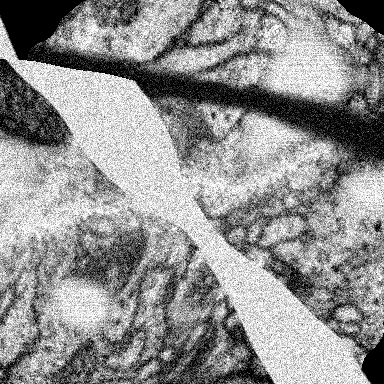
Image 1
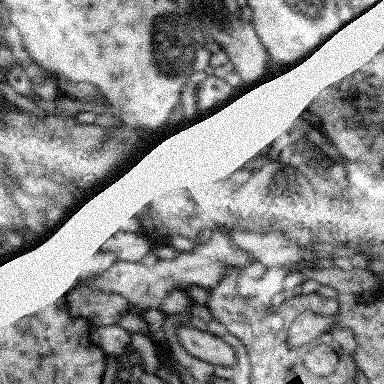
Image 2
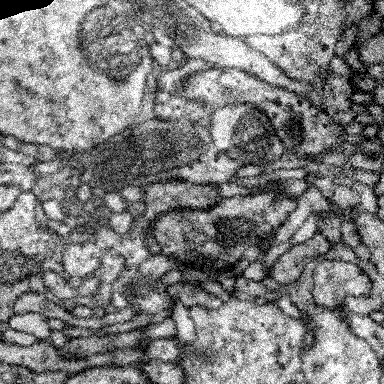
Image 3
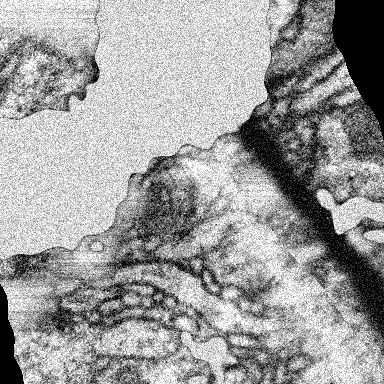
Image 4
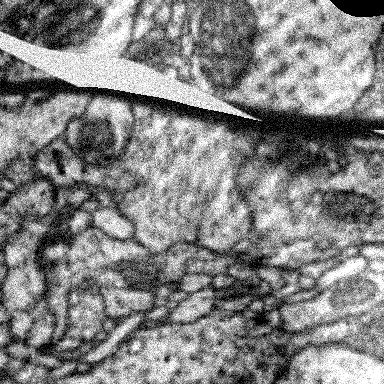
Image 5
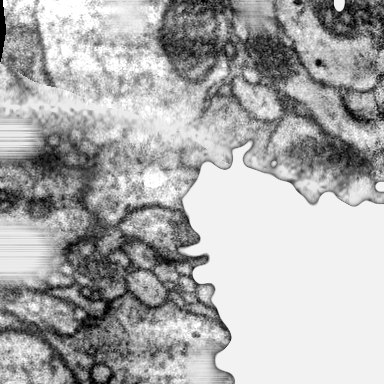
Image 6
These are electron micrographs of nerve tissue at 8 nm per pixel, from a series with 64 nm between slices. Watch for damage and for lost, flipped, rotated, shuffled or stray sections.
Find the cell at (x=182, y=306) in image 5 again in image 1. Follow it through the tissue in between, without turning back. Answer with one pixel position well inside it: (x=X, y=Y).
(x=289, y=227)

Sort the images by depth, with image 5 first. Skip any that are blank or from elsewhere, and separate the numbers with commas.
5, 6, 1, 3, 2, 4

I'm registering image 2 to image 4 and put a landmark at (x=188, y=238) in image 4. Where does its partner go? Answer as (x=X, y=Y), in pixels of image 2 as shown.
(x=249, y=240)

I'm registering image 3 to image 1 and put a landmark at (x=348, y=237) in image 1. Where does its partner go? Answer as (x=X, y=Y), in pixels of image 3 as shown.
(x=244, y=340)

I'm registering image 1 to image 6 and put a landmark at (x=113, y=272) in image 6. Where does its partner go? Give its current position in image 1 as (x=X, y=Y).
(x=249, y=247)

